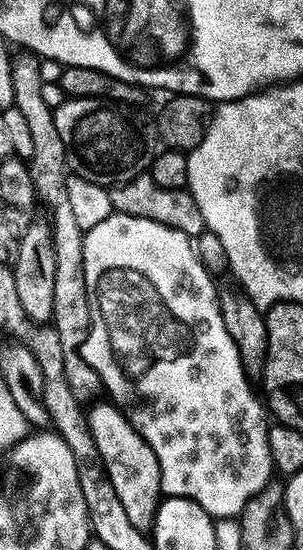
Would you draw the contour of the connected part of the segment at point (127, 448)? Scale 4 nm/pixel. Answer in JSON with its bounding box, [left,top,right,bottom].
[87,405,163,532]

